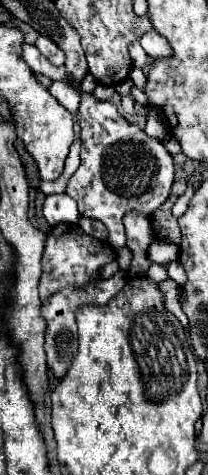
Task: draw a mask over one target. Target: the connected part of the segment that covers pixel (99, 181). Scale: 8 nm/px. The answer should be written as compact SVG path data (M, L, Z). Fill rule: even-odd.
M23 45L23 59L33 73L47 75L51 81L63 81L79 91L81 103L77 115L81 139L81 165L69 177L65 193L77 201L81 217L97 219L109 229L109 243L113 247L125 247L123 215L129 211L137 211L141 215L151 217L157 207L161 207L161 203L165 203L165 199L169 197L175 175L171 155L167 153L161 141L151 141L143 129L139 129L135 123L129 123L113 103L99 101L93 93L81 91L81 87L69 79L65 65L51 65L37 51L35 45Z

